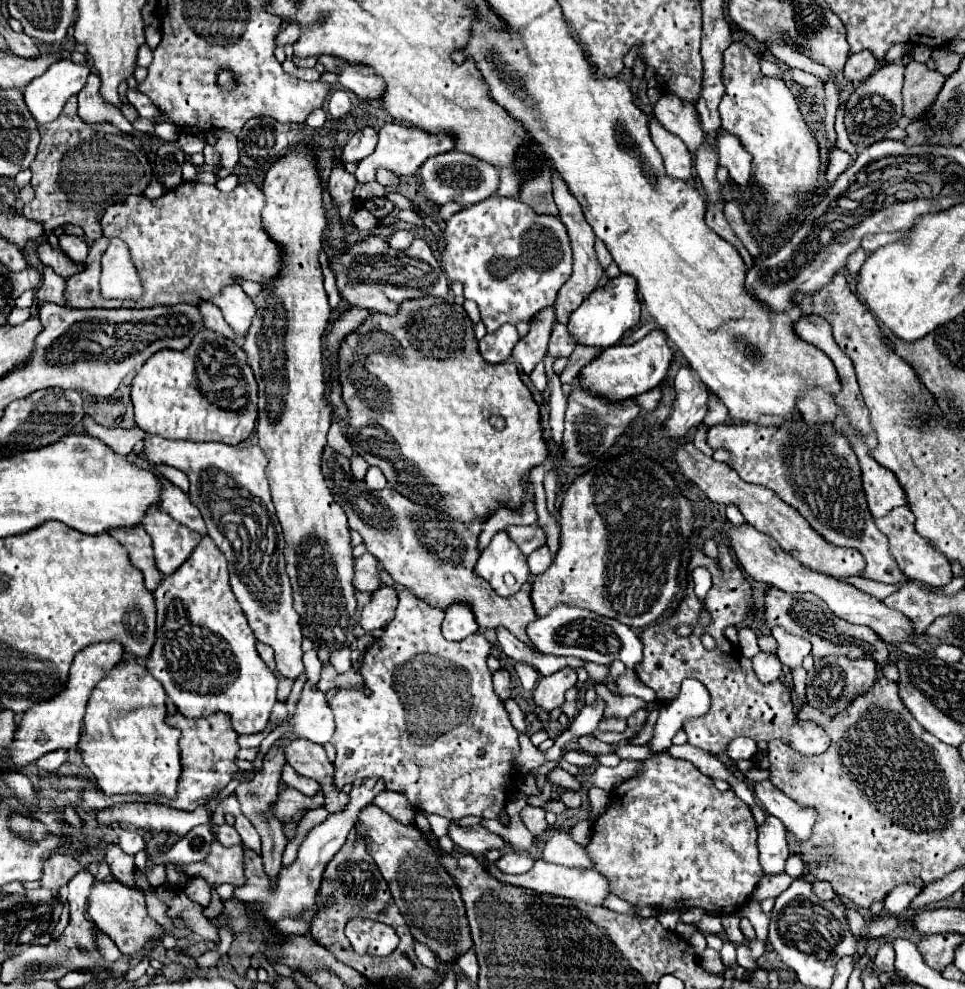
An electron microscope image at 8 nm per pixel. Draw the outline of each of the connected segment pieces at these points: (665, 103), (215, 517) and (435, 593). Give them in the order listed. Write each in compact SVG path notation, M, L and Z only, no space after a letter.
M662 93L658 103L654 105L654 115L670 133L678 135L692 153L696 153L700 145L706 145L700 115L696 113L696 107L692 103Z
M152 435L146 439L142 453L144 453L142 457L146 457L154 465L158 465L158 461L160 461L170 467L182 469L188 475L188 479L190 479L190 493L188 495L190 495L192 503L200 509L200 513L206 521L210 539L216 543L216 547L228 559L230 587L232 587L238 603L242 605L242 611L248 619L248 625L252 627L258 641L268 643L274 649L278 675L288 677L288 679L296 679L304 671L302 649L300 649L300 643L302 643L300 617L292 607L292 589L290 589L288 575L284 571L284 555L282 555L284 537L280 531L278 517L274 513L274 505L270 499L270 489L268 489L268 481L266 481L266 473L264 473L268 459L264 457L260 445L240 447L240 445L228 445L228 443L170 441L170 439Z
M330 447L324 449L322 471L330 493L348 517L348 527L362 535L368 553L382 563L398 585L410 589L436 609L448 609L448 605L464 603L472 609L478 627L504 627L532 649L532 641L528 641L528 635L524 633L524 629L536 621L536 611L530 597L532 583L526 581L516 595L504 599L494 593L494 589L482 577L474 575L474 565L480 557L476 543L482 531L482 521L474 521L470 527L464 527L452 521L446 513L406 499L396 489L386 487L382 491L372 491L364 481L352 477L350 461Z

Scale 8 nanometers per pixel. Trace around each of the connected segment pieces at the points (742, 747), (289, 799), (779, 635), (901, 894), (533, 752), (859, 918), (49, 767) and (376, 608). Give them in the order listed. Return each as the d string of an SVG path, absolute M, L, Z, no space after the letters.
M738 737L738 739L734 739L734 741L728 745L726 753L728 753L728 757L734 759L734 761L754 759L756 753L758 753L758 747L756 747L756 743L754 743L752 739L748 739L748 737Z
M284 787L284 789L280 789L276 801L270 805L268 813L272 813L282 825L288 825L288 823L292 823L294 815L316 809L320 805L324 805L324 791L322 789L314 797L306 797L292 787Z
M774 627L772 635L778 641L778 659L782 663L786 663L790 669L802 667L804 657L810 653L810 643L806 639L802 639L802 637L786 633L780 627Z
M908 883L906 885L898 885L896 889L892 889L890 895L888 895L888 913L894 915L894 917L898 917L920 891L918 887L908 885Z
M520 733L520 747L522 747L520 755L516 757L516 769L520 773L528 773L530 769L536 769L536 767L542 767L544 763L548 763L546 753L538 751L526 733Z
M836 895L834 899L836 899L836 903L838 903L838 905L842 905L842 907L846 909L846 917L848 917L848 927L852 927L852 933L854 933L856 937L860 937L860 935L862 935L862 931L866 931L866 929L868 929L868 921L864 919L864 915L862 915L860 911L856 911L854 907L846 905L846 903L842 901L842 897L840 897L840 895Z
M56 749L56 751L52 751L52 753L44 753L44 757L36 759L34 765L40 767L42 771L56 771L56 769L66 761L66 757L68 757L68 755L66 755L64 749Z
M380 587L372 593L372 601L362 609L360 613L360 625L366 633L372 633L376 629L384 629L394 617L398 605L398 593L392 587Z

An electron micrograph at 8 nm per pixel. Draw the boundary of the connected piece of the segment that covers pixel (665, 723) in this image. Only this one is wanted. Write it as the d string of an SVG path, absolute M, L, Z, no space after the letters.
M684 679L678 697L660 709L654 737L648 743L654 751L666 751L672 745L672 737L686 719L702 717L710 709L710 693L696 679Z

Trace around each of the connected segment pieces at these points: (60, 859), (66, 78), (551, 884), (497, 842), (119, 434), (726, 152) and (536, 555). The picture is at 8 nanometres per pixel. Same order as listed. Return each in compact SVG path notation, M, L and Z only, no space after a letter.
M54 853L52 857L48 857L48 861L44 861L40 885L44 889L52 889L52 893L58 893L62 883L68 883L70 877L78 873L78 869L80 869L80 863L74 857Z
M62 59L50 65L50 69L44 75L36 77L24 89L24 103L28 105L28 111L32 113L36 123L44 125L58 119L58 115L64 109L64 103L72 95L78 95L84 87L88 73L88 65Z
M536 861L534 867L528 873L524 873L524 875L504 875L504 873L500 873L496 869L496 865L488 865L488 869L490 869L490 873L494 877L498 877L504 883L526 887L526 889L532 889L536 893L560 895L560 897L582 901L582 903L590 903L590 905L602 905L606 901L606 897L610 895L610 889L612 889L608 885L608 879L600 877L600 873L596 873L596 869L570 869L570 867L546 863L546 861Z
M452 823L450 829L448 829L448 835L452 837L456 847L460 847L468 853L474 853L474 855L480 855L480 853L490 851L490 849L498 849L498 851L508 849L508 843L500 835L490 833L480 825L476 825L476 827L458 827L456 823Z
M88 415L84 417L84 429L86 433L90 433L92 437L102 439L110 449L114 449L120 455L130 455L134 451L134 445L148 437L148 433L144 433L142 429L138 429L138 425L130 427L130 429L122 429L122 427L102 427L98 423L94 423L94 419L90 419Z
M720 129L720 133L716 135L714 149L718 153L718 163L730 171L730 177L744 189L744 193L750 193L750 183L752 183L750 153L740 145L740 141L734 135L730 135L724 129Z
M542 545L540 549L536 549L536 551L528 557L528 565L530 565L530 573L532 573L532 575L544 573L550 563L552 563L552 557L550 557L548 545Z

